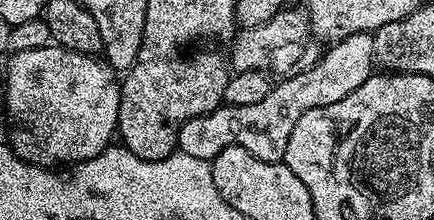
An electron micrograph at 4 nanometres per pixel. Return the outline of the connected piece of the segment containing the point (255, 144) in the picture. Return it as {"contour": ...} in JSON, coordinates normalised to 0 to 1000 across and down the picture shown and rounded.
{"contour":[[[818,150],[765,200],[717,314],[650,355],[641,395],[638,382],[622,391],[606,459],[548,486],[512,477],[486,514],[449,532],[445,595],[454,595],[454,614],[408,614],[408,686],[431,714],[486,732],[514,695],[514,677],[558,668],[569,677],[569,695],[597,714],[597,732],[645,741],[661,695],[671,586],[680,586],[689,532],[698,532],[707,495],[735,495],[744,477],[772,477],[772,459],[790,459],[800,423],[818,423],[818,405],[827,405],[827,386],[836,386],[836,368],[846,368],[862,323],[862,164],[853,150]]]}

